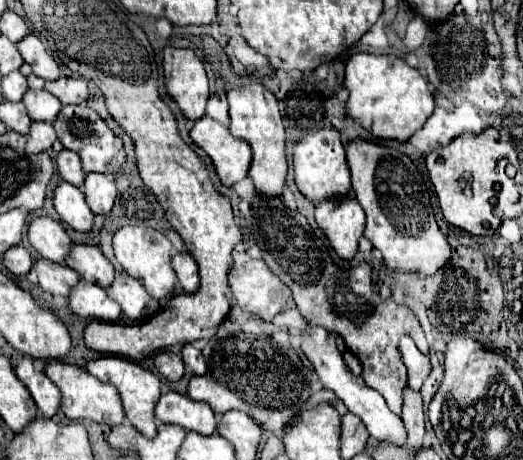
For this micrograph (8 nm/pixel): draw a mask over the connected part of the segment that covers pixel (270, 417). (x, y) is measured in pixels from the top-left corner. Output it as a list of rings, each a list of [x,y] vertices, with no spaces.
[[[267,336],[213,338],[207,342],[203,358],[207,362],[207,372],[201,382],[189,382],[187,394],[193,400],[207,402],[215,414],[243,410],[251,414],[261,428],[281,434],[283,428],[287,428],[287,424],[305,408],[309,398],[309,380],[301,358]]]

